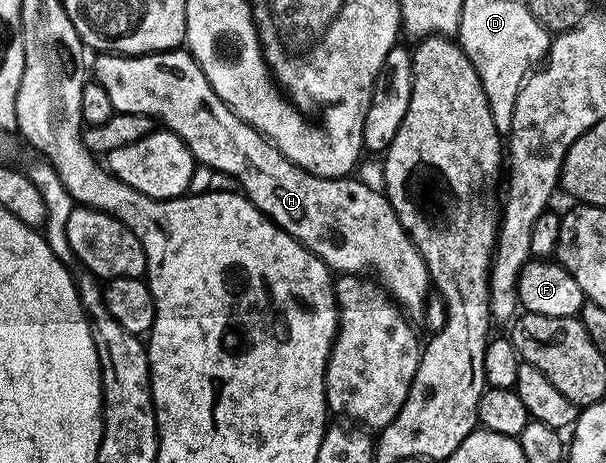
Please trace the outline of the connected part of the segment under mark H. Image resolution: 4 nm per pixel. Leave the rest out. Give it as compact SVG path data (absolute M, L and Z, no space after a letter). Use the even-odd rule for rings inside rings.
M174 49L171 51L156 51L154 55L115 55L112 53L101 53L96 56L97 60L92 60L91 75L99 85L103 85L103 89L107 89L108 95L111 97L111 105L114 112L117 113L139 113L140 115L148 115L162 119L164 126L168 130L174 131L179 138L187 145L187 149L193 154L194 160L200 166L211 167L214 172L230 175L235 182L241 183L240 190L244 192L247 198L260 209L262 215L266 215L276 227L281 227L291 236L292 239L299 240L307 250L315 257L319 257L325 262L330 272L340 273L341 275L359 275L364 276L368 273L375 277L376 282L389 292L394 303L405 312L406 316L413 321L424 320L425 302L428 301L431 294L431 284L429 282L429 270L423 261L423 257L419 253L419 249L410 239L409 234L403 229L403 225L399 221L399 217L395 213L395 209L391 209L389 199L385 196L384 190L368 187L365 183L360 183L357 177L346 177L344 179L324 179L318 175L312 175L304 171L302 167L296 167L291 160L283 157L280 149L269 142L264 135L260 135L254 127L243 122L234 111L225 104L219 97L219 93L215 93L215 89L211 89L211 81L207 81L207 77L203 73L203 69L199 69L199 65L194 61L193 56L185 49Z

